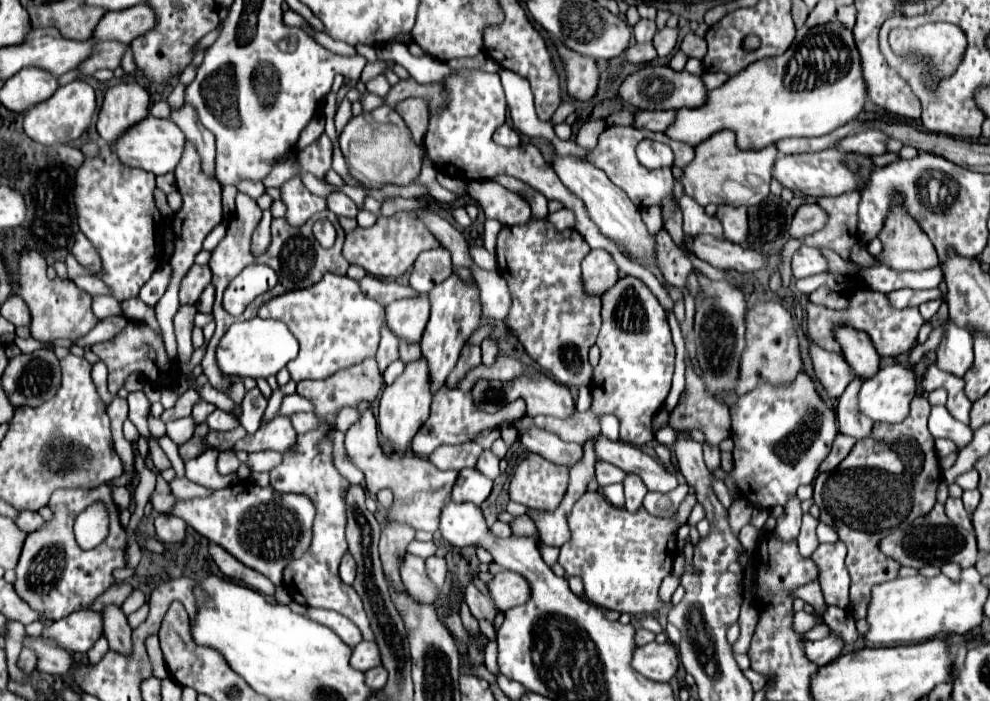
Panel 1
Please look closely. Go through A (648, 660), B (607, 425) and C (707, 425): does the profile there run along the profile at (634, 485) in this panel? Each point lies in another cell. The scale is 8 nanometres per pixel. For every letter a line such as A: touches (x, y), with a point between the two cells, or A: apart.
A: apart
B: apart
C: apart

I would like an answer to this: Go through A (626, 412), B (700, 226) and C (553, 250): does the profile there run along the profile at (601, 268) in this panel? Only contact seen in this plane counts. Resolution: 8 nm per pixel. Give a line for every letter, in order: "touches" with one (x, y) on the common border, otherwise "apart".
A: touches (609, 287)
B: apart
C: touches (583, 278)

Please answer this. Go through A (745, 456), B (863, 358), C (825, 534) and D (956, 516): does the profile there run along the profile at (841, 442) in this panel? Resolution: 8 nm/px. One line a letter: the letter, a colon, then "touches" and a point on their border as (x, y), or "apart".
A: touches (829, 452)
B: apart
C: apart
D: apart

